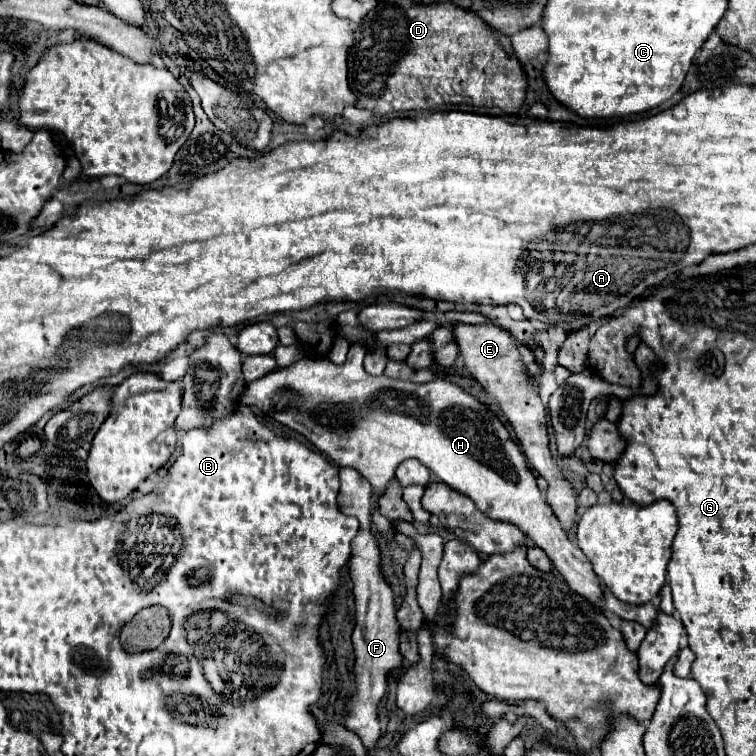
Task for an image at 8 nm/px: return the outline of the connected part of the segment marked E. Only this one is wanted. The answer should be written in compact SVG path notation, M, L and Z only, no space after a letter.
M452 324L454 340L458 344L460 356L464 358L464 364L472 378L476 378L490 396L496 398L500 404L506 420L512 424L518 442L534 470L548 482L546 490L546 502L552 506L554 514L558 516L562 528L570 532L576 526L576 492L572 488L572 482L564 476L564 472L558 468L552 452L550 452L550 440L548 440L548 426L546 426L546 412L544 404L538 394L538 386L528 378L526 366L522 362L522 356L512 342L510 334L496 326L496 324Z

